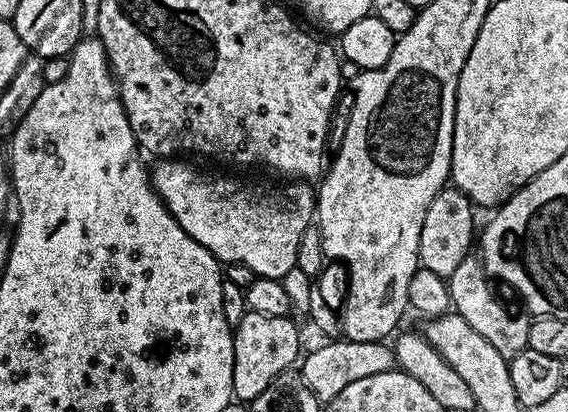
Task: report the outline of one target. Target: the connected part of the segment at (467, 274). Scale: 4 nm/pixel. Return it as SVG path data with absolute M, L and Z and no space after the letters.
M471 256L460 260L456 272L452 272L452 276L448 279L450 300L456 313L464 320L468 320L468 324L472 324L472 328L476 328L476 332L480 332L480 336L484 336L484 340L488 340L488 344L492 344L492 348L500 352L500 356L509 360L515 358L521 350L527 349L531 319L525 313L513 314L494 295L489 281L491 282L491 279L482 264L481 257Z

